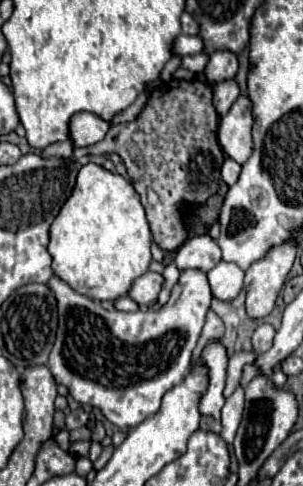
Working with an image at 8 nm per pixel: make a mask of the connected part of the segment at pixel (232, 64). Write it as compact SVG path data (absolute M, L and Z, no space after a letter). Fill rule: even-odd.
M216 51L216 53L212 53L208 65L204 67L206 81L212 87L218 85L218 83L222 83L222 81L234 79L236 71L238 71L238 59L230 51Z

